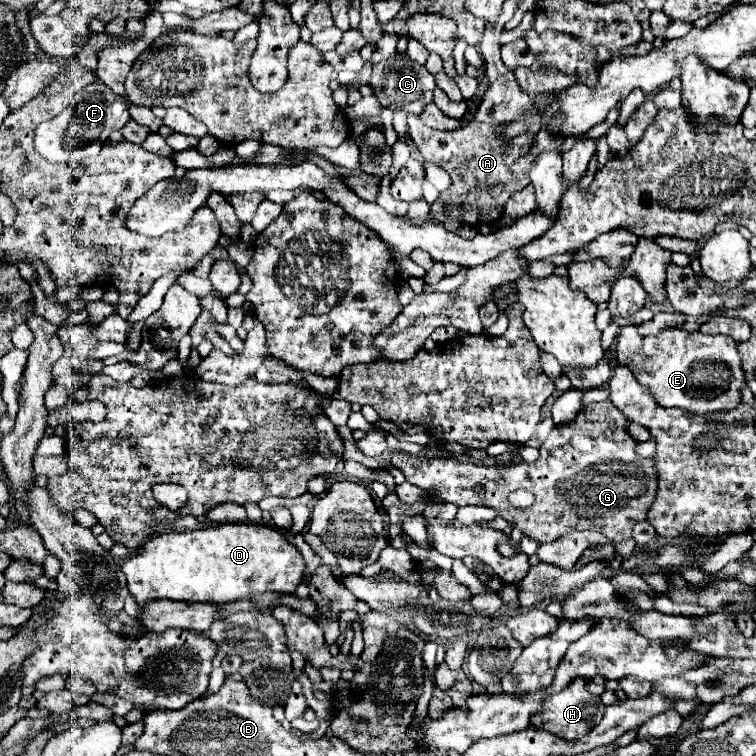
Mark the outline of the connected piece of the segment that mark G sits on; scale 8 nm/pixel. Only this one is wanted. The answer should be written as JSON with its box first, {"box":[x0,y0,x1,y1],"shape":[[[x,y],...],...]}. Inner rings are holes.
{"box":[392,400,656,544],"shape":[[[610,400],[588,404],[584,406],[572,422],[558,424],[550,432],[546,442],[540,448],[540,458],[534,464],[512,464],[510,468],[496,468],[496,466],[480,466],[474,462],[460,462],[456,458],[432,458],[432,460],[410,460],[406,454],[396,452],[392,458],[392,464],[400,468],[406,476],[406,480],[424,492],[430,494],[432,500],[444,500],[454,502],[458,506],[466,504],[484,504],[490,508],[502,508],[504,496],[508,496],[516,488],[530,490],[536,500],[528,508],[514,508],[510,506],[509,499],[504,502],[504,510],[498,510],[498,516],[508,520],[512,526],[520,528],[524,536],[538,544],[556,542],[560,536],[568,532],[580,532],[580,530],[596,530],[604,534],[612,542],[628,540],[632,538],[632,526],[636,522],[646,520],[648,506],[652,506],[652,498],[656,498],[656,462],[654,458],[642,458],[636,454],[636,440],[628,434],[626,426],[628,418],[616,410]],[[476,484],[484,486],[484,494],[476,494],[472,488]]]}

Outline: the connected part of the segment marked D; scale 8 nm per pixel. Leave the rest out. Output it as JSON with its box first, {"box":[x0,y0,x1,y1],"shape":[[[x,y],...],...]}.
{"box":[122,524,306,604],"shape":[[[220,524],[192,532],[164,532],[150,538],[144,548],[122,562],[122,572],[128,580],[128,590],[138,604],[146,600],[182,600],[182,602],[234,602],[264,592],[294,592],[304,582],[306,562],[300,550],[286,540],[286,534],[268,524]]]}

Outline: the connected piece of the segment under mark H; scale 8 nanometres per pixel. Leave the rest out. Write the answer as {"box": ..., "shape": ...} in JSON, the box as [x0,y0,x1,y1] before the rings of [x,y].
{"box":[532,676,604,740],"shape":[[[578,676],[564,690],[548,696],[544,700],[542,710],[536,716],[532,716],[532,726],[540,728],[540,730],[548,730],[564,740],[580,740],[590,732],[592,726],[596,726],[600,722],[602,714],[604,714],[604,704],[600,700],[594,702],[594,700],[586,698],[586,680],[582,676]]]}

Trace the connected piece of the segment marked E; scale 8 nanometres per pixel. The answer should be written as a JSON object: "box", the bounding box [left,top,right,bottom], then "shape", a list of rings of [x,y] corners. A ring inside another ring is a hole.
{"box":[616,326,746,416],"shape":[[[636,326],[622,328],[616,340],[616,358],[620,364],[628,366],[642,386],[646,386],[652,398],[664,408],[682,408],[696,416],[708,416],[720,410],[732,410],[742,404],[740,388],[746,384],[746,374],[742,368],[740,352],[736,350],[738,342],[726,334],[702,334],[686,332],[682,328],[662,328],[656,336],[640,336]]]}

